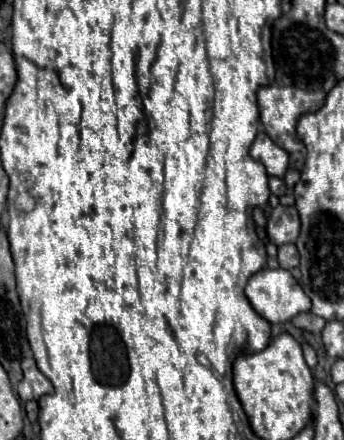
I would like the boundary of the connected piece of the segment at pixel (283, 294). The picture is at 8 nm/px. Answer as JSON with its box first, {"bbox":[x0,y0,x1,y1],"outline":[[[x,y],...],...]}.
{"bbox":[245,269,311,323],"outline":[[[261,269],[245,287],[251,307],[269,323],[285,323],[295,315],[311,309],[311,299],[305,295],[297,279],[287,269]]]}

